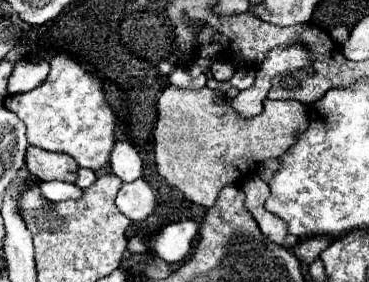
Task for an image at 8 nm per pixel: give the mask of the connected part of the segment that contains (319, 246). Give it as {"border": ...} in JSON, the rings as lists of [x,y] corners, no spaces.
{"border":[[[313,236],[303,240],[297,248],[295,248],[295,256],[299,260],[305,260],[307,264],[311,260],[315,260],[319,256],[319,252],[323,252],[327,246],[331,244],[331,236]]]}

